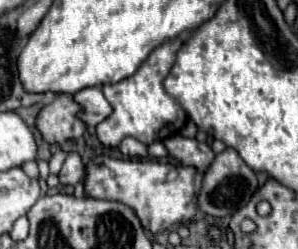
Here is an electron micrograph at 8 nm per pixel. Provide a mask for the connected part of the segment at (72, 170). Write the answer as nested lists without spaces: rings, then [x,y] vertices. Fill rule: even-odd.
[[[71,152],[59,172],[59,180],[63,186],[75,186],[85,174],[85,166],[81,162],[81,156],[77,152]]]

